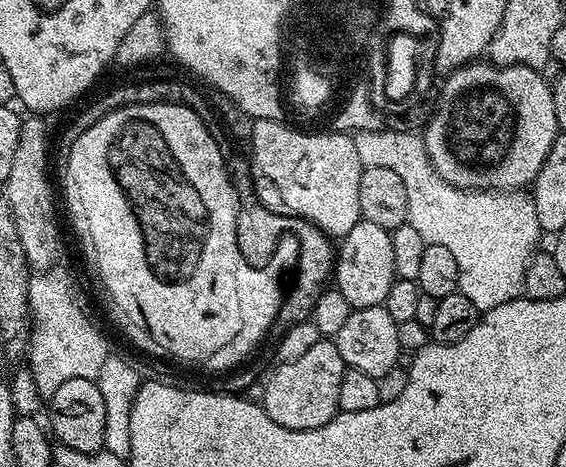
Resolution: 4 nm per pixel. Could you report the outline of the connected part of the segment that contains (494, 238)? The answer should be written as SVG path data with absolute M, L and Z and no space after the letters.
M364 129L354 132L357 145L357 157L361 157L364 167L380 167L393 169L397 177L405 184L405 197L409 197L409 213L407 223L417 229L426 244L445 245L449 253L457 260L459 274L458 294L469 297L473 305L482 313L497 305L505 305L505 301L513 301L524 294L523 282L527 267L531 264L531 256L536 254L541 238L535 200L526 190L512 189L496 191L494 189L468 189L455 187L445 181L433 169L429 161L429 153L423 144L422 134L398 129L399 131L370 131Z

